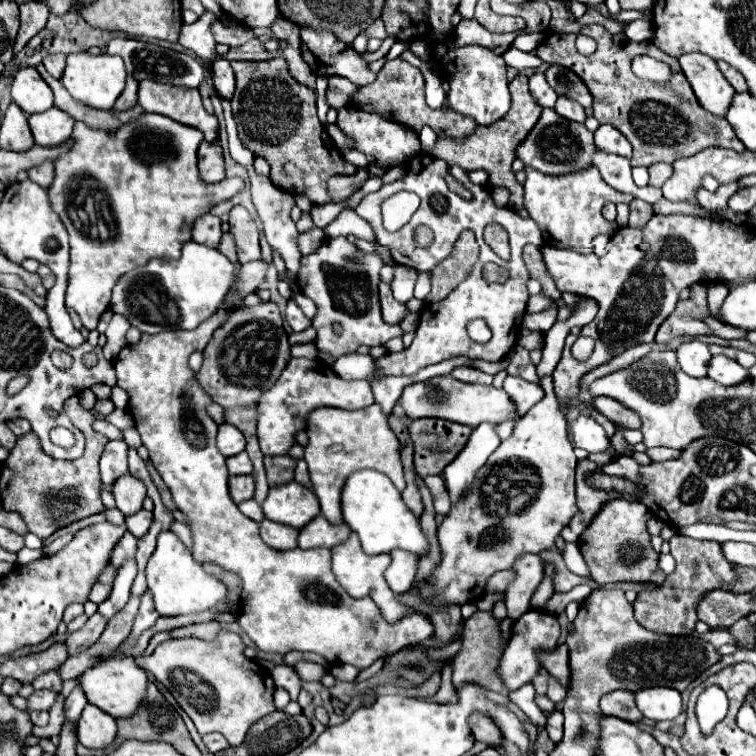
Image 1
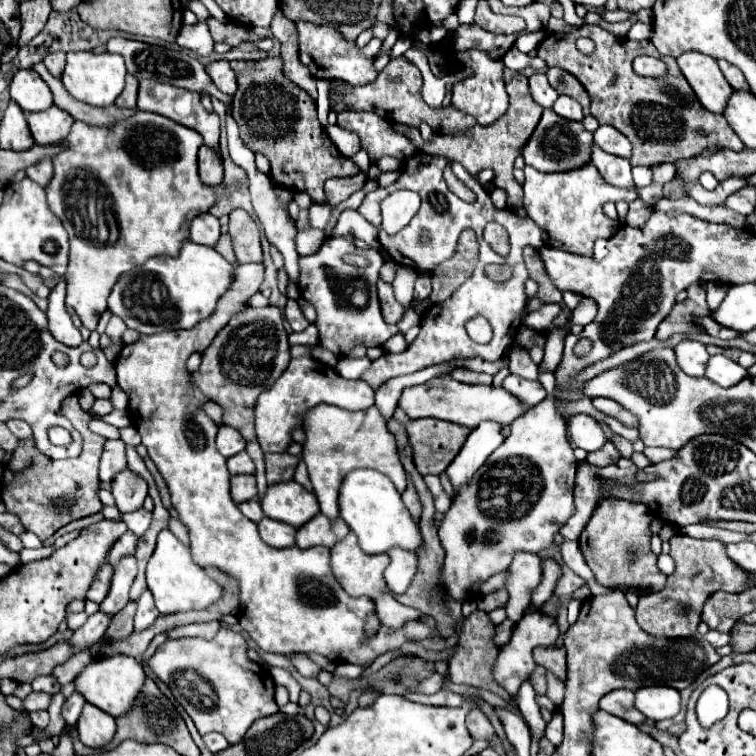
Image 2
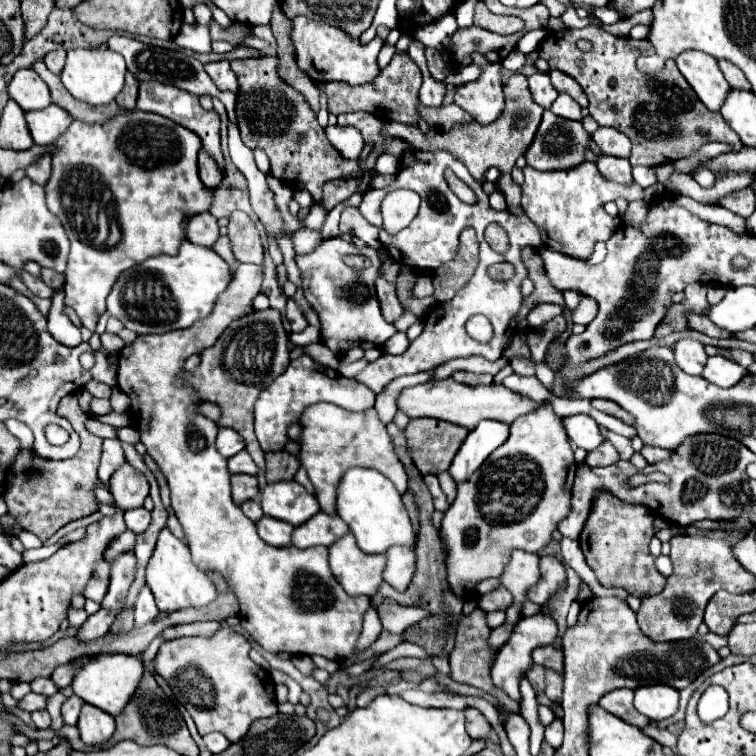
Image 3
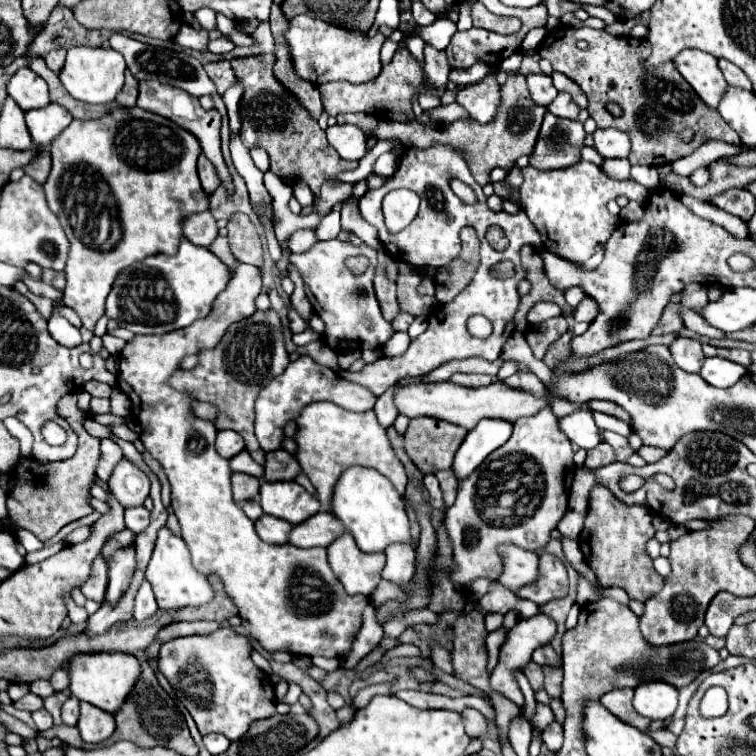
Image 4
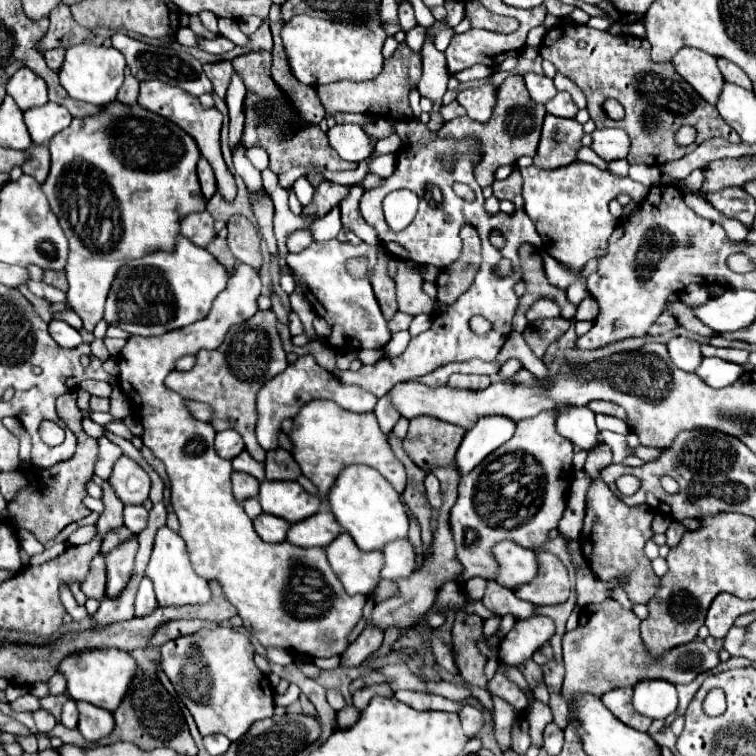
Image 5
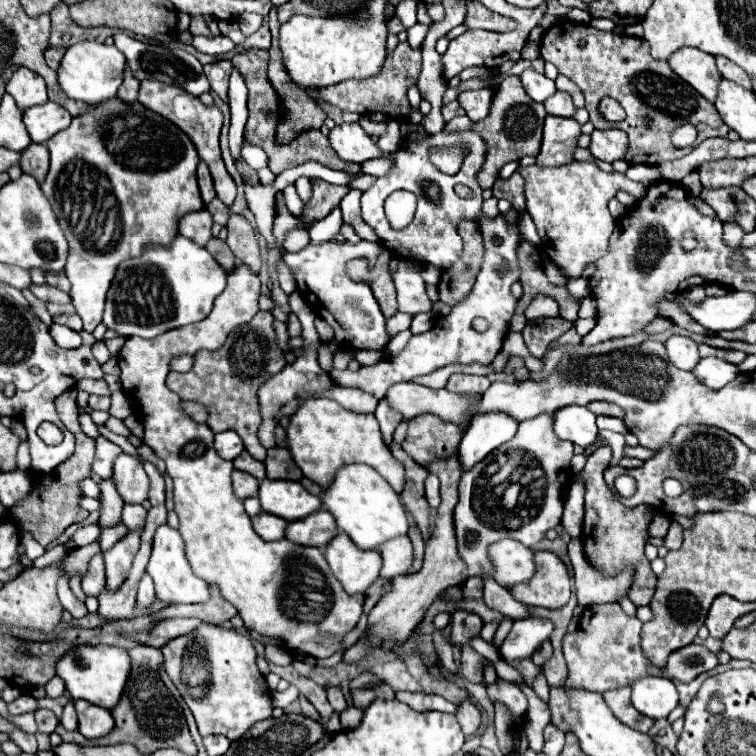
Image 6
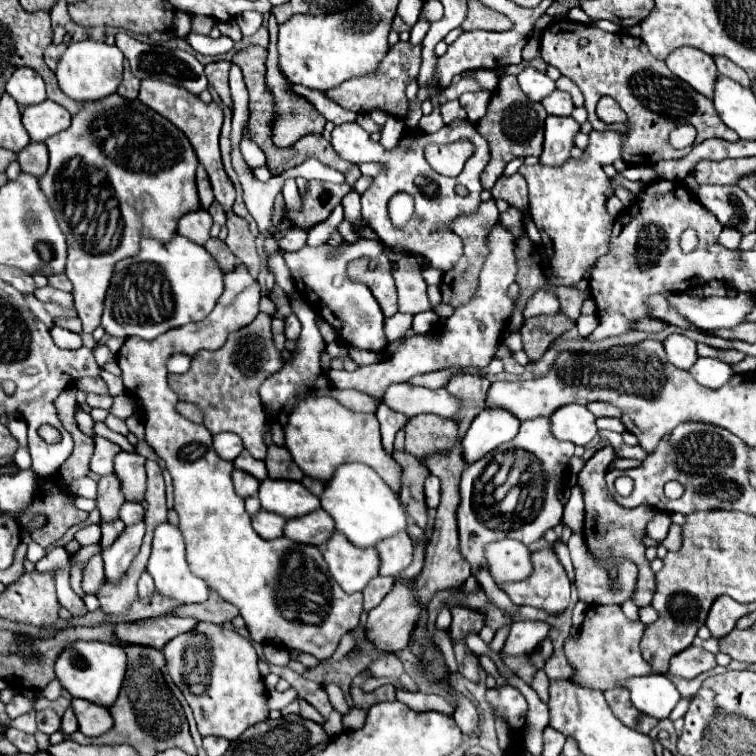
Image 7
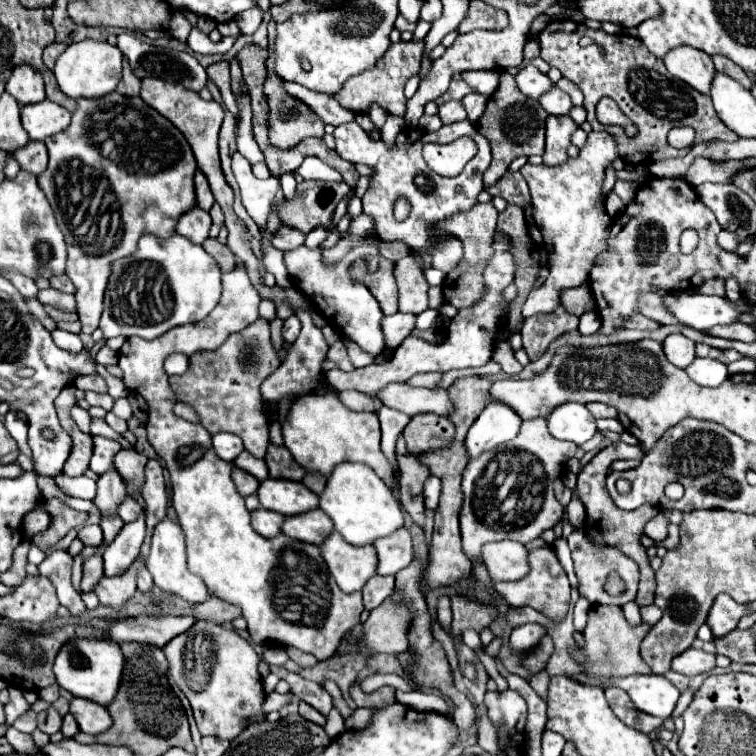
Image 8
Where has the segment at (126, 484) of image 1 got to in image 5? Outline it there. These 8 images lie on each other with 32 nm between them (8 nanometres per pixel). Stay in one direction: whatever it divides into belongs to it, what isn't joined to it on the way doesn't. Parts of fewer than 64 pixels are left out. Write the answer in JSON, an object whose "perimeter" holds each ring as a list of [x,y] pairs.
{"perimeter":[[[122,456],[114,464],[114,470],[112,470],[112,476],[108,482],[124,506],[142,504],[150,492],[148,474],[134,460],[130,460],[126,456]]]}

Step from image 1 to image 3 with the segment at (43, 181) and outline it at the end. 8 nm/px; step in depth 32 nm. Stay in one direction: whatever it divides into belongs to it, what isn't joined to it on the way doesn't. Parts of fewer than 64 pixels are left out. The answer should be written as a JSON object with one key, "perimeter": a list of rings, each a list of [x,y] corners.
{"perimeter":[[[42,156],[36,164],[30,164],[30,168],[26,168],[26,176],[32,178],[36,184],[46,184],[48,178],[52,174],[52,164],[50,164],[50,156]]]}

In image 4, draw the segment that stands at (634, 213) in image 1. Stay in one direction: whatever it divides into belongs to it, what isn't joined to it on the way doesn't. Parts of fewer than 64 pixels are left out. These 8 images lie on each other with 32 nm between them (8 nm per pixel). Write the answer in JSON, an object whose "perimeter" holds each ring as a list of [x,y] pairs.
{"perimeter":[[[628,202],[628,206],[622,208],[620,216],[626,222],[638,222],[644,216],[644,212],[646,212],[646,204],[644,202]]]}

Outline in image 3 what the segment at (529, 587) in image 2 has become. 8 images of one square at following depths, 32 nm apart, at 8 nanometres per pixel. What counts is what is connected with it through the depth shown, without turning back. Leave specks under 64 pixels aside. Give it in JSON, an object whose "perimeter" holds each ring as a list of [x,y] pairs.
{"perimeter":[[[512,552],[508,568],[502,574],[502,586],[512,594],[514,602],[506,610],[506,620],[516,624],[522,618],[522,606],[528,600],[528,590],[540,580],[540,558],[532,552]]]}

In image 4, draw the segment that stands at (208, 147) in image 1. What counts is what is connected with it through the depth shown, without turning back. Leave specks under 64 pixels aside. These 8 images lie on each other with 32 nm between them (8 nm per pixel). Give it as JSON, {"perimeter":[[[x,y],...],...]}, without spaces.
{"perimeter":[[[200,154],[200,158],[198,158],[198,176],[200,176],[202,188],[208,194],[212,194],[220,186],[220,178],[216,174],[216,168],[212,166],[212,162],[204,154]]]}

